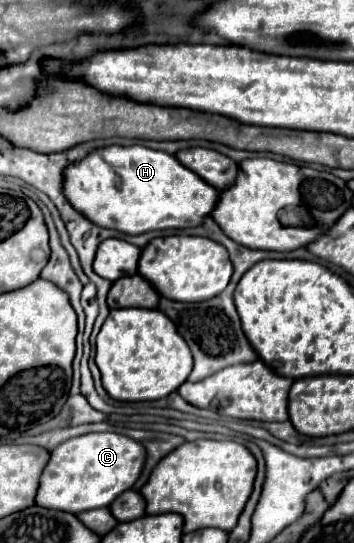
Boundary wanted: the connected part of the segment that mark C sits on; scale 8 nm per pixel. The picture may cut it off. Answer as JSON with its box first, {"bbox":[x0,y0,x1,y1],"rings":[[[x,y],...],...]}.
{"bbox":[36,433,146,515],"rings":[[[86,433],[60,443],[46,463],[40,485],[36,491],[36,505],[68,511],[78,515],[80,511],[108,507],[120,493],[128,491],[142,473],[146,449],[142,443],[118,435],[118,433]]]}

